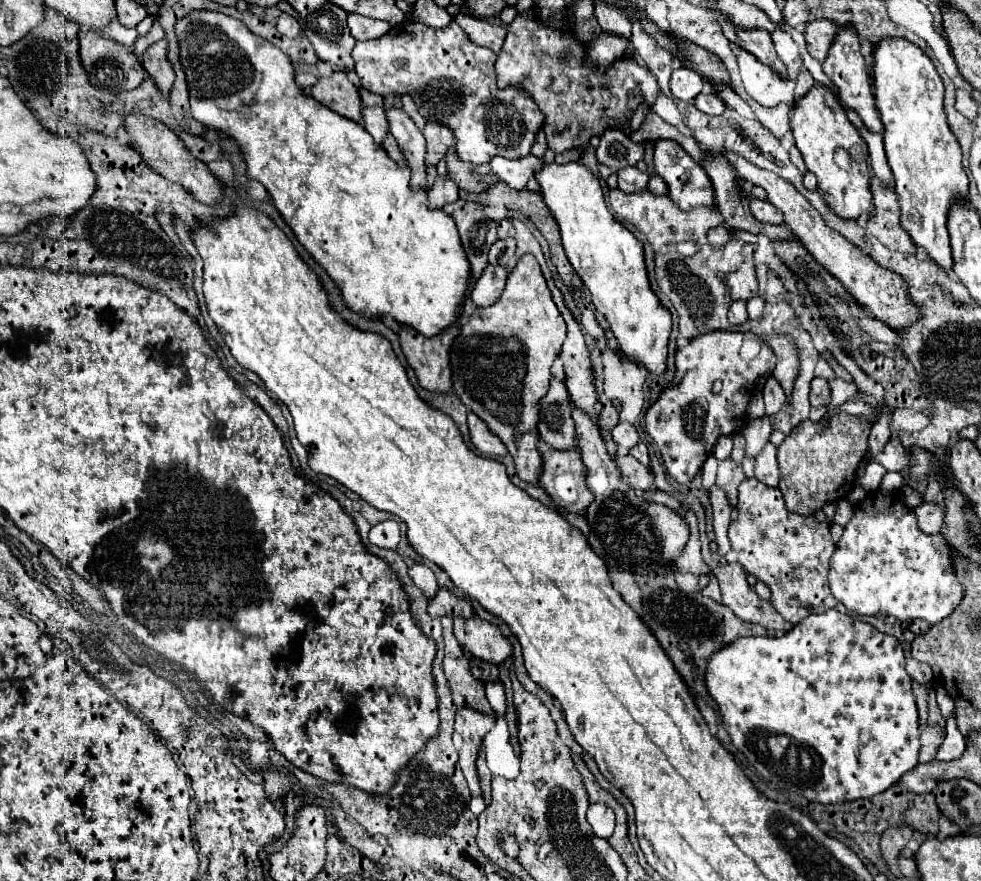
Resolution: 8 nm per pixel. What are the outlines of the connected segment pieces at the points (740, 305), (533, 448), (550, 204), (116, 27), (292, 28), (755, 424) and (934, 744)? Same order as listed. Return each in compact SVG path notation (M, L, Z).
M737 300L729 308L729 322L731 324L743 324L747 322L747 300Z
M523 256L509 272L501 298L487 308L477 308L451 344L453 390L503 440L515 460L517 476L529 484L539 484L543 474L543 458L537 450L541 440L537 430L539 400L547 394L551 364L561 352L565 330L565 320L551 298L537 260Z
M569 162L569 164L545 164L533 174L535 180L541 186L541 196L549 212L553 214L559 230L561 230L561 240L565 254L583 280L583 284L591 292L591 304L601 316L601 326L609 328L613 336L617 338L619 350L623 356L629 360L639 360L645 364L645 368L653 374L663 374L665 372L665 358L667 358L667 340L671 334L671 314L661 306L659 298L653 294L649 288L647 280L647 270L645 270L645 260L643 260L643 244L621 224L617 222L611 212L607 210L607 204L603 200L601 184L597 176L583 164L579 162Z
M115 20L111 26L109 26L109 32L105 32L105 36L125 48L133 48L135 40L137 40L137 30L135 28L125 28L119 24L119 20Z
M281 14L279 20L277 20L277 30L287 36L287 38L297 38L301 36L301 26L299 22L291 16L291 14Z
M769 418L765 420L751 420L745 428L743 428L743 436L747 440L747 448L745 448L745 456L747 458L755 458L763 446L769 442L769 434L771 434L771 424Z
M925 726L921 730L921 750L919 750L919 764L923 762L931 762L939 744L943 742L945 732L937 726Z

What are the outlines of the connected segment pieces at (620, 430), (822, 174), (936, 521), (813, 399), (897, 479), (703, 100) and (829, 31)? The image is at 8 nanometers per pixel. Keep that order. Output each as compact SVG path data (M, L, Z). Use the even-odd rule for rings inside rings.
M619 422L613 428L613 442L617 446L623 446L623 448L633 448L639 442L639 436L637 436L637 430L633 428L633 424Z
M815 84L803 98L799 98L791 112L789 112L791 132L795 136L795 144L805 160L805 166L809 172L817 176L819 188L823 188L829 194L829 206L831 210L841 218L855 220L861 212L871 214L873 212L873 200L869 192L869 150L867 142L861 138L859 130L849 122L845 110L841 108L837 96L825 86ZM843 148L849 154L851 168L843 170L835 162L835 152Z
M923 502L913 510L913 514L917 518L921 532L925 532L925 534L937 534L939 532L939 528L943 524L943 512L935 504Z
M813 378L809 402L811 402L811 408L825 408L831 402L831 388L827 378Z
M889 472L889 474L883 476L881 486L879 486L879 492L883 492L883 494L885 494L885 492L891 494L891 492L899 490L903 484L905 484L905 480L903 480L903 476L901 476L899 472Z
M699 94L695 98L695 106L703 114L709 114L709 116L721 116L725 112L725 108L727 108L715 94Z
M819 18L819 20L813 20L811 24L805 26L805 40L807 40L807 50L809 54L819 60L819 62L825 62L827 58L827 52L837 36L837 26L831 22L831 20L825 20L825 18Z

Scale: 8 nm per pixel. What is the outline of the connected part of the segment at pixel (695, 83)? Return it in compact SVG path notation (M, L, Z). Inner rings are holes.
M677 68L671 74L671 92L673 92L673 98L677 100L691 102L701 92L701 86L703 86L701 76L697 76L689 68Z

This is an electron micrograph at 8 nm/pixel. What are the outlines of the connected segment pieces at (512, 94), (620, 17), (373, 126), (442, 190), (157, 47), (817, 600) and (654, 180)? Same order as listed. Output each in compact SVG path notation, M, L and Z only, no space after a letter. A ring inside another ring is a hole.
M407 20L399 26L393 26L381 38L357 42L353 48L353 60L355 60L355 72L365 90L379 96L403 96L403 94L421 96L415 98L419 100L419 112L427 120L437 120L439 124L451 128L451 132L457 138L457 154L463 162L487 164L493 156L503 156L513 160L529 156L537 130L545 120L545 116L541 116L541 110L537 108L537 104L533 104L529 96L525 96L515 88L507 90L497 88L493 72L497 54L473 44L465 36L465 32L457 28L457 24L449 24L447 28L425 28L423 24Z
M597 4L595 6L595 16L597 16L599 26L605 34L631 38L631 22L627 20L625 14L617 12L617 8L607 6L607 4Z
M363 108L363 128L373 136L375 144L381 144L389 134L389 122L385 108Z
M437 178L435 180L435 186L429 188L427 192L427 198L429 198L429 208L431 210L437 210L437 208L443 208L445 204L451 204L459 198L457 194L457 186L451 178Z
M159 40L157 44L153 44L141 56L141 64L143 64L145 76L147 78L153 78L155 84L157 84L157 88L163 94L169 94L171 92L171 86L173 86L173 80L175 80L175 74L173 74L171 64L165 58L165 40Z
M751 478L741 482L739 486L739 502L737 502L737 518L729 526L729 540L731 548L737 554L737 562L743 566L743 570L757 580L765 582L771 588L771 604L777 608L777 612L791 624L797 624L809 614L821 614L829 608L837 608L837 600L831 594L829 588L829 560L835 552L835 544L829 534L827 524L815 522L811 516L793 514L785 508L783 494L779 488L771 488L761 484L759 480Z
M656 173L650 177L647 189L657 196L665 195L668 193L666 183Z

